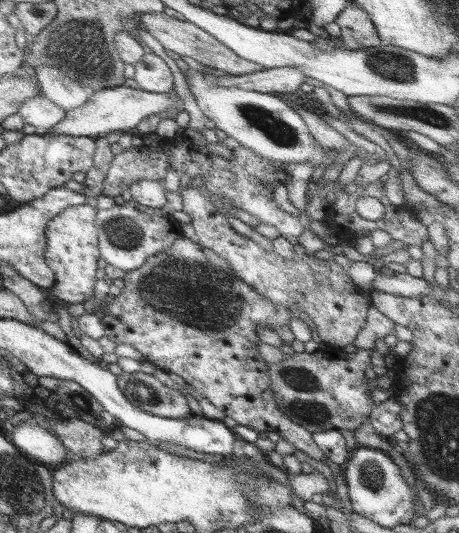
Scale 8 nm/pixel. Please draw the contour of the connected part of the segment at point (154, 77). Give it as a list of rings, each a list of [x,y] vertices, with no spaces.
[[[144,54],[138,64],[134,64],[134,78],[132,78],[142,92],[152,94],[170,94],[174,90],[172,72],[168,66],[154,54]]]

